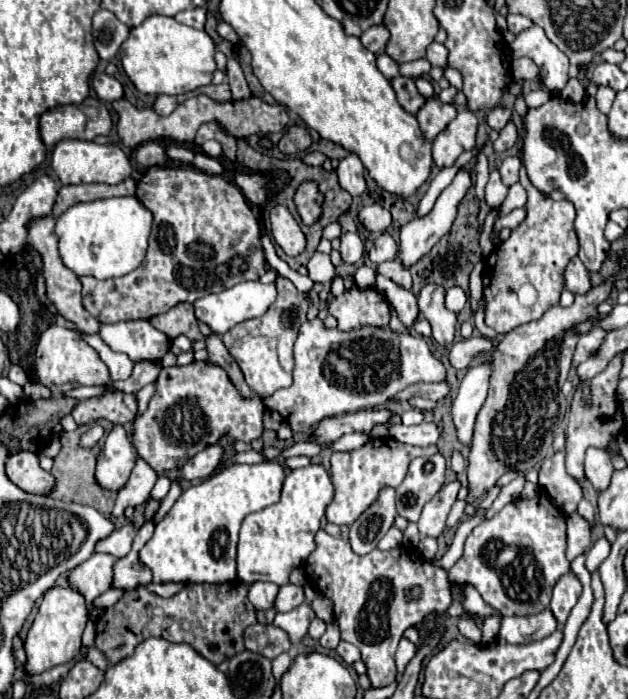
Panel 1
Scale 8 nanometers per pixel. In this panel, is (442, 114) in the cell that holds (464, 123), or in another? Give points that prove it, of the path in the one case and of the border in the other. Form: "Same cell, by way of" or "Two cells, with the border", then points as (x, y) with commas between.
Two cells, with the border (433, 141), (436, 135), (441, 133), (452, 119), (456, 118), (459, 110)

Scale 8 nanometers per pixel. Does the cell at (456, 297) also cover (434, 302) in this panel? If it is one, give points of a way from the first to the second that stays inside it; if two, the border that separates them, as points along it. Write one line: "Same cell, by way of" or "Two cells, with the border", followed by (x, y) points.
Two cells, with the border (447, 290), (445, 300), (446, 307), (448, 307), (448, 309), (451, 309), (452, 311), (455, 311), (457, 314)

